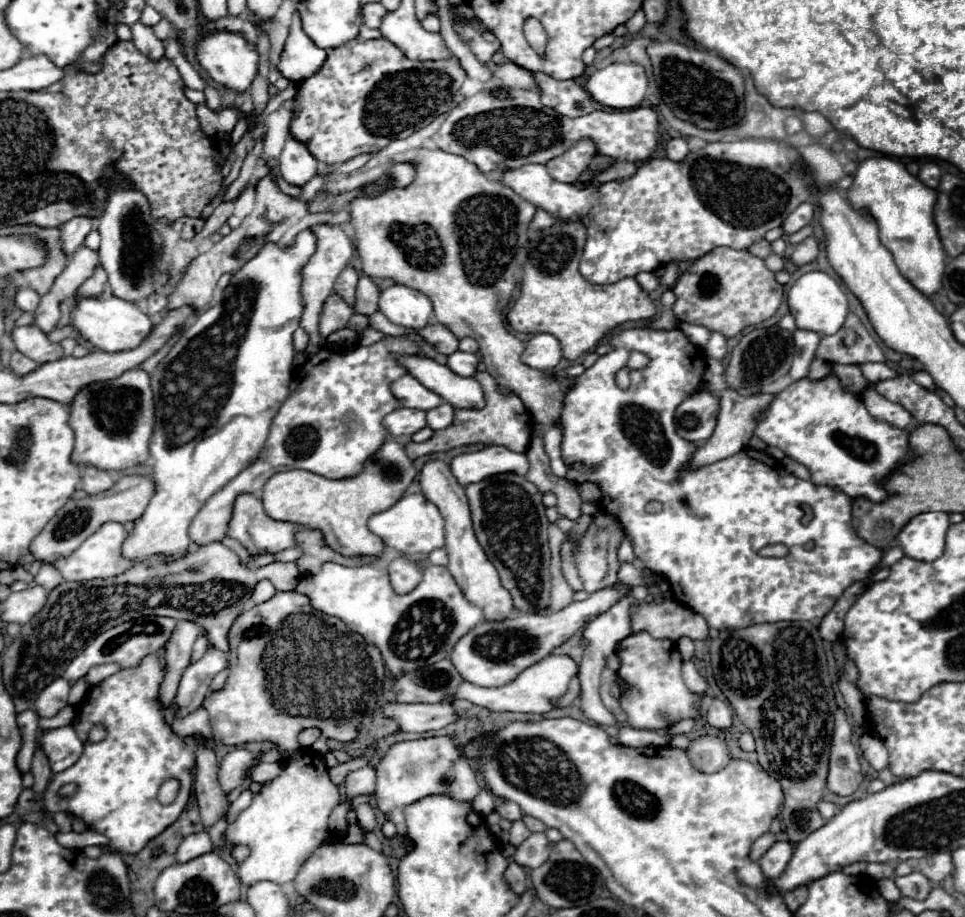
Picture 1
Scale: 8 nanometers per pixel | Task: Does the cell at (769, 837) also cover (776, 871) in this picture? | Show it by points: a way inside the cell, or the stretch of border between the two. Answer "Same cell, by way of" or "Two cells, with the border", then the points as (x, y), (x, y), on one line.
Two cells, with the border (758, 861), (780, 839)

